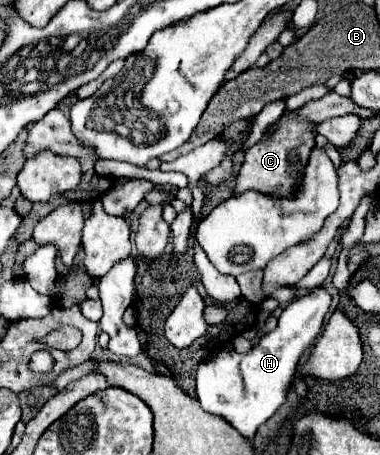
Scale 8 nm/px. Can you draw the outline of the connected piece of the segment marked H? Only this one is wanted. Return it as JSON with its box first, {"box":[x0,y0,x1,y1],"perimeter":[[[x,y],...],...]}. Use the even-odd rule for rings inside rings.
{"box":[197,287,331,439],"perimeter":[[[315,287],[299,297],[279,317],[275,331],[263,335],[249,353],[219,351],[209,361],[197,367],[197,399],[207,413],[215,413],[229,421],[243,437],[251,439],[261,423],[265,423],[285,401],[295,379],[297,363],[303,353],[315,343],[323,319],[329,311],[331,295],[325,287]]]}

